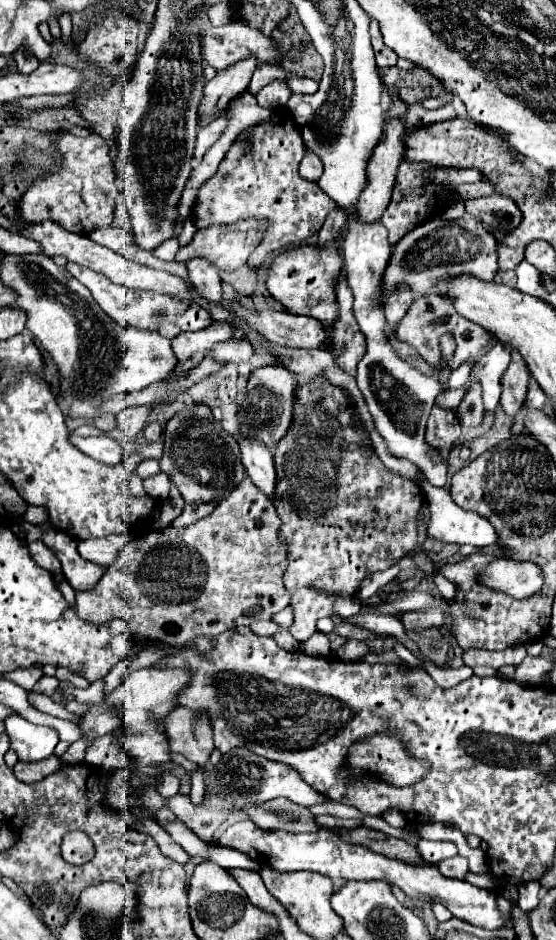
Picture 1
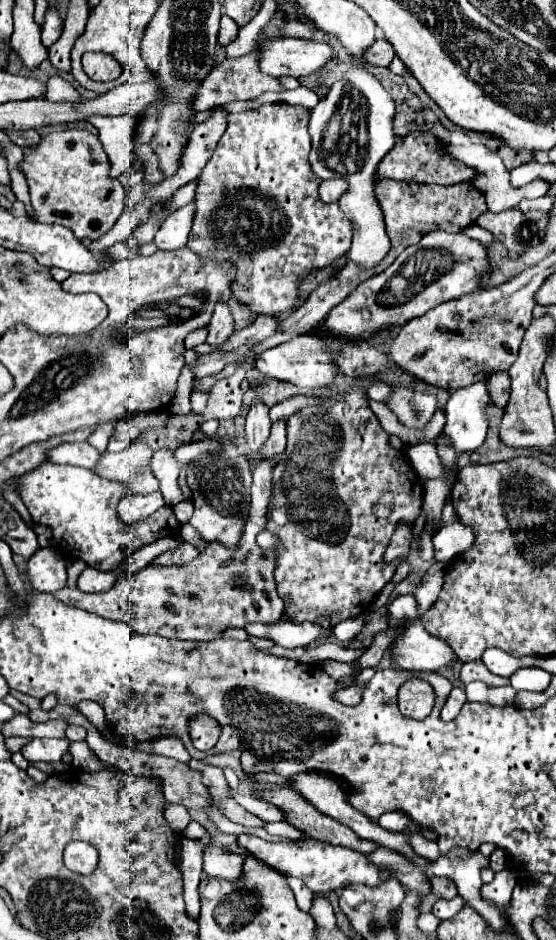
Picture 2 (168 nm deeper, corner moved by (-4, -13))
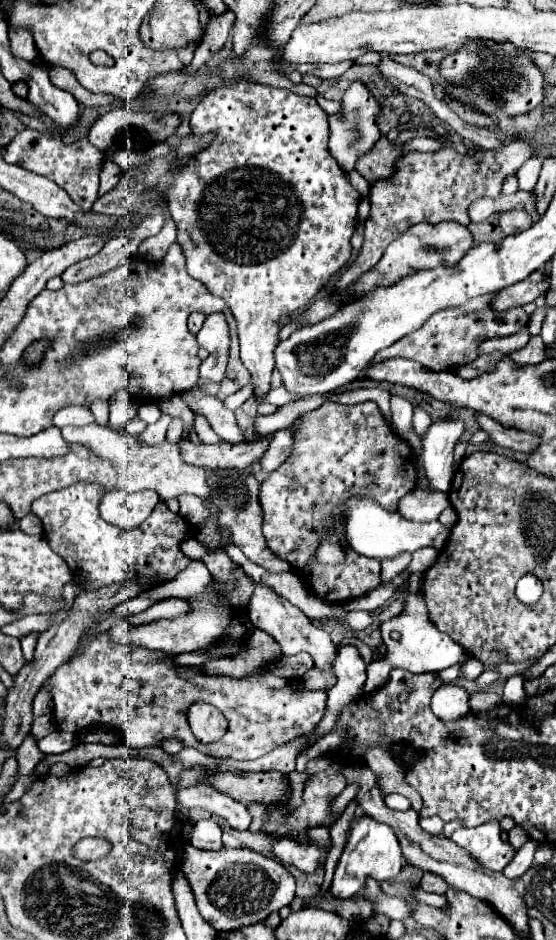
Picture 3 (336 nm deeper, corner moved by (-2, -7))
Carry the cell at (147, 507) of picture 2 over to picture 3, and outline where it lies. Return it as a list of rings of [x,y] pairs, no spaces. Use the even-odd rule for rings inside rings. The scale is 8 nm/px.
[[[110,491],[102,495],[98,511],[100,517],[110,525],[120,529],[136,529],[142,521],[148,519],[156,503],[160,503],[160,497],[156,497],[152,491]]]

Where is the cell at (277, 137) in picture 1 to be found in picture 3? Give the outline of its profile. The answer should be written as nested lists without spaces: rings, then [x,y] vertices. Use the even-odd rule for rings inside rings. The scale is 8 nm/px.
[[[240,81],[240,85],[222,85],[220,89],[214,89],[212,93],[206,93],[200,103],[196,105],[194,113],[190,115],[190,129],[194,135],[206,135],[214,133],[214,139],[196,153],[196,157],[190,157],[180,171],[176,173],[174,185],[166,193],[168,211],[172,221],[176,223],[176,243],[182,247],[182,253],[188,261],[188,273],[192,273],[194,279],[202,281],[208,291],[220,299],[224,299],[236,319],[238,327],[238,339],[240,339],[240,359],[246,365],[246,369],[252,373],[252,383],[256,389],[256,399],[262,401],[264,395],[270,391],[270,375],[274,369],[274,349],[280,343],[278,333],[282,325],[278,323],[282,317],[294,315],[296,311],[310,305],[310,301],[330,283],[334,275],[346,267],[352,255],[350,237],[356,229],[356,217],[358,217],[358,203],[360,193],[350,185],[348,175],[340,169],[338,161],[328,153],[328,115],[320,109],[316,99],[302,97],[292,93],[290,89],[272,89],[270,85],[252,85],[252,81]]]

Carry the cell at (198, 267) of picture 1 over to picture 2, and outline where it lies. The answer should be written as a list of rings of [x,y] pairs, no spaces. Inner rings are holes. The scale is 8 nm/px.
[[[218,303],[218,307],[214,307],[214,315],[206,329],[208,329],[206,341],[210,345],[220,345],[228,339],[228,335],[234,331],[234,319],[226,303]]]

